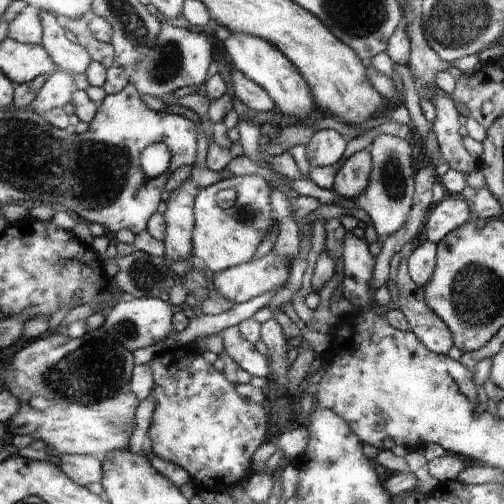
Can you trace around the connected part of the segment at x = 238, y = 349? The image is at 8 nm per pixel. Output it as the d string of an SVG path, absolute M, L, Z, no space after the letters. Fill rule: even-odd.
M237 326L224 329L224 348L226 352L236 361L236 364L254 376L269 377L272 373L270 360L265 353L262 355L249 340L241 335Z

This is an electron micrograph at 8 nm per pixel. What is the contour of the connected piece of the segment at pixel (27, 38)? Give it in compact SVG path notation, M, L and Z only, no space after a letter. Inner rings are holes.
M30 5L24 7L10 23L7 37L21 43L40 45L43 35L40 13L36 7Z

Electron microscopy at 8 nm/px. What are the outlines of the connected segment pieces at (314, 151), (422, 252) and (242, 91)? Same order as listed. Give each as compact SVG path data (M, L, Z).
M334 129L320 130L310 137L305 146L307 160L316 168L332 166L344 156L347 142L348 139Z
M426 241L415 247L407 260L409 277L423 287L432 279L437 266L437 244Z
M228 66L229 79L232 83L232 93L238 97L248 108L256 110L256 112L268 112L268 110L276 110L276 105L269 93L265 91L259 84L244 76L238 69Z

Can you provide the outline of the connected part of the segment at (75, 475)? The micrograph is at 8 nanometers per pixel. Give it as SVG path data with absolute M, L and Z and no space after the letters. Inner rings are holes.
M61 455L60 468L72 480L82 486L99 482L101 476L101 457L92 455Z

